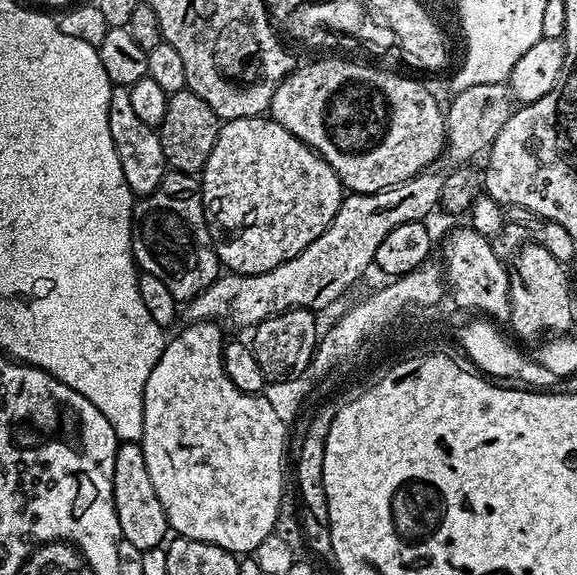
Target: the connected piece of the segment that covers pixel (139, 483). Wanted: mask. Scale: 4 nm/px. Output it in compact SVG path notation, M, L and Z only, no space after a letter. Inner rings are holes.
M119 442L112 473L112 493L123 539L132 541L132 545L136 545L136 549L141 551L163 546L167 542L168 524L164 505L160 505L160 497L156 497L152 477L148 477L148 465L144 461L141 442Z

